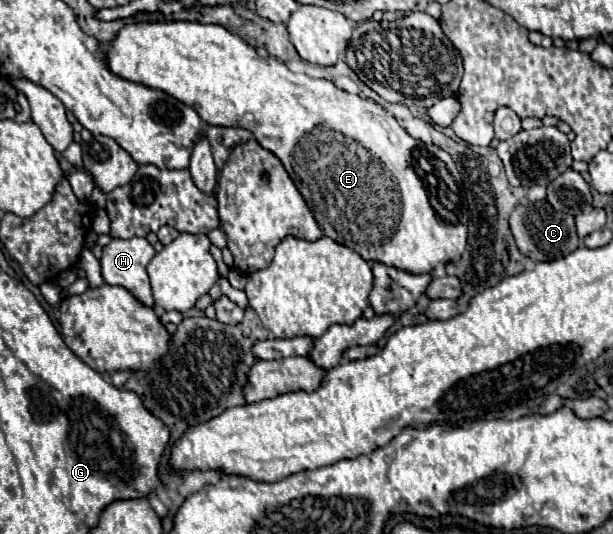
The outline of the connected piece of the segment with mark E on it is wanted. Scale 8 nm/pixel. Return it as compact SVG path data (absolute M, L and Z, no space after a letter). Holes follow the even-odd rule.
M139 21L139 23L129 23L125 25L115 37L113 41L107 45L109 49L105 51L105 61L107 67L111 69L111 73L127 79L127 81L135 81L141 85L147 85L151 89L159 89L169 93L171 97L183 101L185 105L193 107L199 117L209 123L209 125L219 125L219 127L243 127L247 131L251 131L255 135L255 139L269 149L271 153L275 153L281 163L285 165L289 177L293 179L293 183L297 185L299 193L303 195L305 203L309 205L311 213L315 215L315 221L319 223L321 231L325 237L331 237L333 241L347 245L349 249L357 251L365 261L379 261L383 265L391 265L397 269L403 269L407 273L431 273L435 271L435 267L439 263L457 263L465 245L467 245L467 223L469 223L469 209L467 209L467 199L463 195L463 191L455 185L455 163L449 157L447 151L443 151L441 147L435 145L425 145L423 141L411 137L397 121L395 117L381 105L377 105L373 99L363 99L359 95L347 93L343 89L339 89L333 81L327 79L313 79L305 73L293 73L283 61L277 61L275 57L267 55L261 57L253 47L249 47L239 35L227 31L223 25L203 25L197 21ZM399 183L399 191L401 191L401 215L397 221L397 203L395 203L395 189L387 189L387 187L397 187Z

